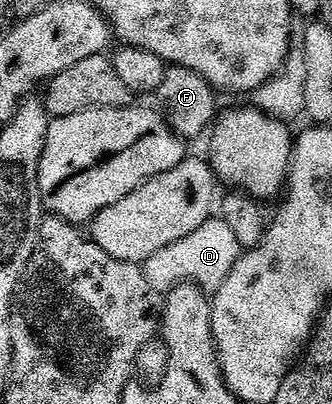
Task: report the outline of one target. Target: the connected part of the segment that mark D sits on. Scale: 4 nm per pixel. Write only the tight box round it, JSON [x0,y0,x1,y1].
[144,217,244,293]

